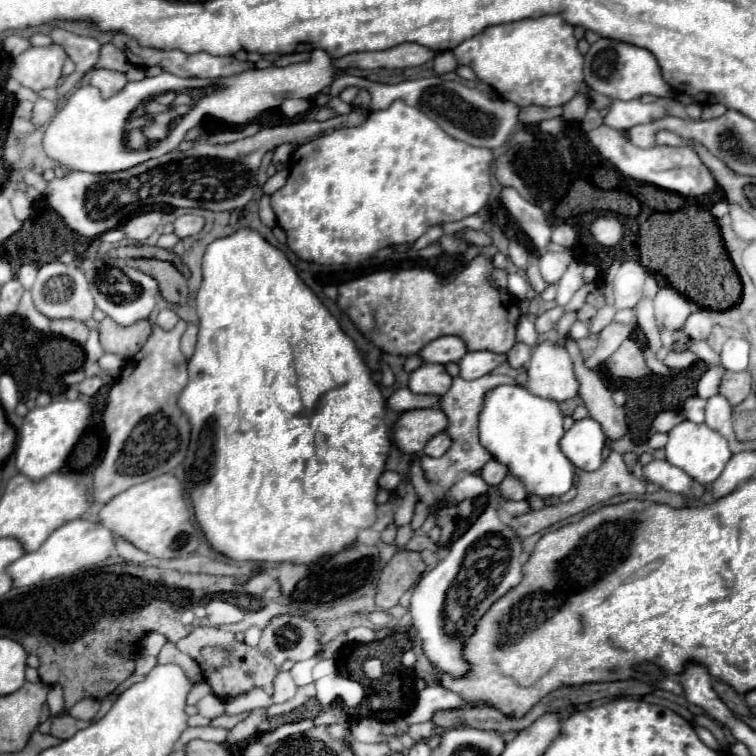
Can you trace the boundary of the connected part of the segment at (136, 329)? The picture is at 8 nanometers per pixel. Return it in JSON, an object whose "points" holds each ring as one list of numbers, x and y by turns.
{"points":[[105,317,99,323,99,337,103,349,107,353,121,355,123,359,131,359,145,345,149,335,151,335,151,325,147,319,137,321,135,325,129,327,111,321,111,317]]}

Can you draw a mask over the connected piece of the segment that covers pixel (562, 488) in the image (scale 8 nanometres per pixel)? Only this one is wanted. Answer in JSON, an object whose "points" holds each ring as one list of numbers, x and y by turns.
{"points":[[497,385,485,393,481,411,479,411,479,437,481,445,491,451,491,455,511,469,511,475,519,477,525,483,527,493,535,493,543,499,559,497,567,493,573,485,573,465,559,449,559,439,563,437,563,415,557,401,547,401,539,395,533,395,525,385]]}

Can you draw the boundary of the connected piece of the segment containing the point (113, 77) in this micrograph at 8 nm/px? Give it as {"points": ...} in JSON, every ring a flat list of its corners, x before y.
{"points":[[93,69,93,73,89,75,87,81,91,85,95,85,103,93,103,97,111,97,123,89,123,85,127,83,127,77,125,77,125,73,111,71,111,69]]}

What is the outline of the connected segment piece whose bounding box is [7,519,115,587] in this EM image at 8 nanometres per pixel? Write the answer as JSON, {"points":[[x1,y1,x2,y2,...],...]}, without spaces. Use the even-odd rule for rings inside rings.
{"points":[[75,519,75,521,69,521,67,525,61,525,37,551,25,553,21,559,11,563,7,571,13,577,15,587,27,587,39,581,55,579,55,577,65,577,65,575,71,577,83,567,105,561,113,549,115,549,115,539,105,525,93,523,87,519]]}

